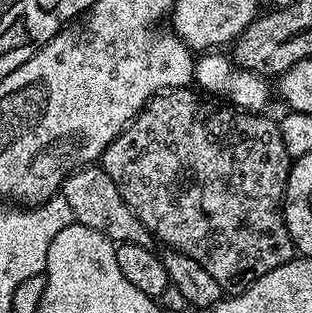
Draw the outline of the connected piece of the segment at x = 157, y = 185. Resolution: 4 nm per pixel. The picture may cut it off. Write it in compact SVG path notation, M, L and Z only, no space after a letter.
M191 87L174 88L153 96L148 105L124 127L122 134L118 134L118 138L114 138L110 146L106 146L102 166L106 174L114 178L114 186L118 186L118 194L122 194L126 206L134 210L134 214L147 226L148 231L159 243L161 240L162 243L168 244L164 246L171 251L194 258L194 262L199 262L214 277L214 282L218 282L218 286L224 288L225 293L235 294L249 288L254 281L262 278L262 274L270 274L270 270L278 270L278 266L288 264L294 258L292 239L284 221L284 191L288 181L290 158L286 154L286 146L282 146L279 123L275 119L271 120L268 114L241 112L227 103L205 98L199 91L196 91L197 93L192 91Z

